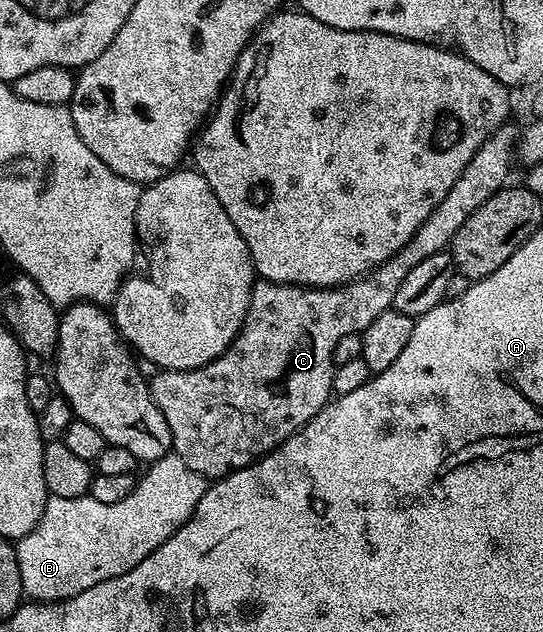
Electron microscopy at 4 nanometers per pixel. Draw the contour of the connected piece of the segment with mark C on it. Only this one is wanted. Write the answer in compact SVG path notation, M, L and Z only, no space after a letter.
M508 121L497 128L487 140L475 150L469 165L453 181L453 189L445 195L441 205L429 213L429 217L417 229L417 233L404 245L395 251L384 263L380 263L374 271L354 279L351 283L342 283L340 287L297 287L293 283L256 282L251 290L251 304L247 310L245 321L225 353L209 365L198 367L192 371L160 370L155 376L150 376L149 386L151 396L161 409L165 421L169 425L171 445L174 454L189 465L199 475L208 481L223 479L232 471L239 471L251 463L257 462L269 452L283 444L295 431L302 429L305 424L322 407L327 406L333 398L331 382L335 376L335 346L341 337L361 333L381 313L392 310L397 288L401 281L415 266L421 265L425 257L433 257L438 251L447 251L453 237L465 221L493 193L497 193L508 182L507 174L511 171L511 158L517 155L517 144L521 134L520 128Z

